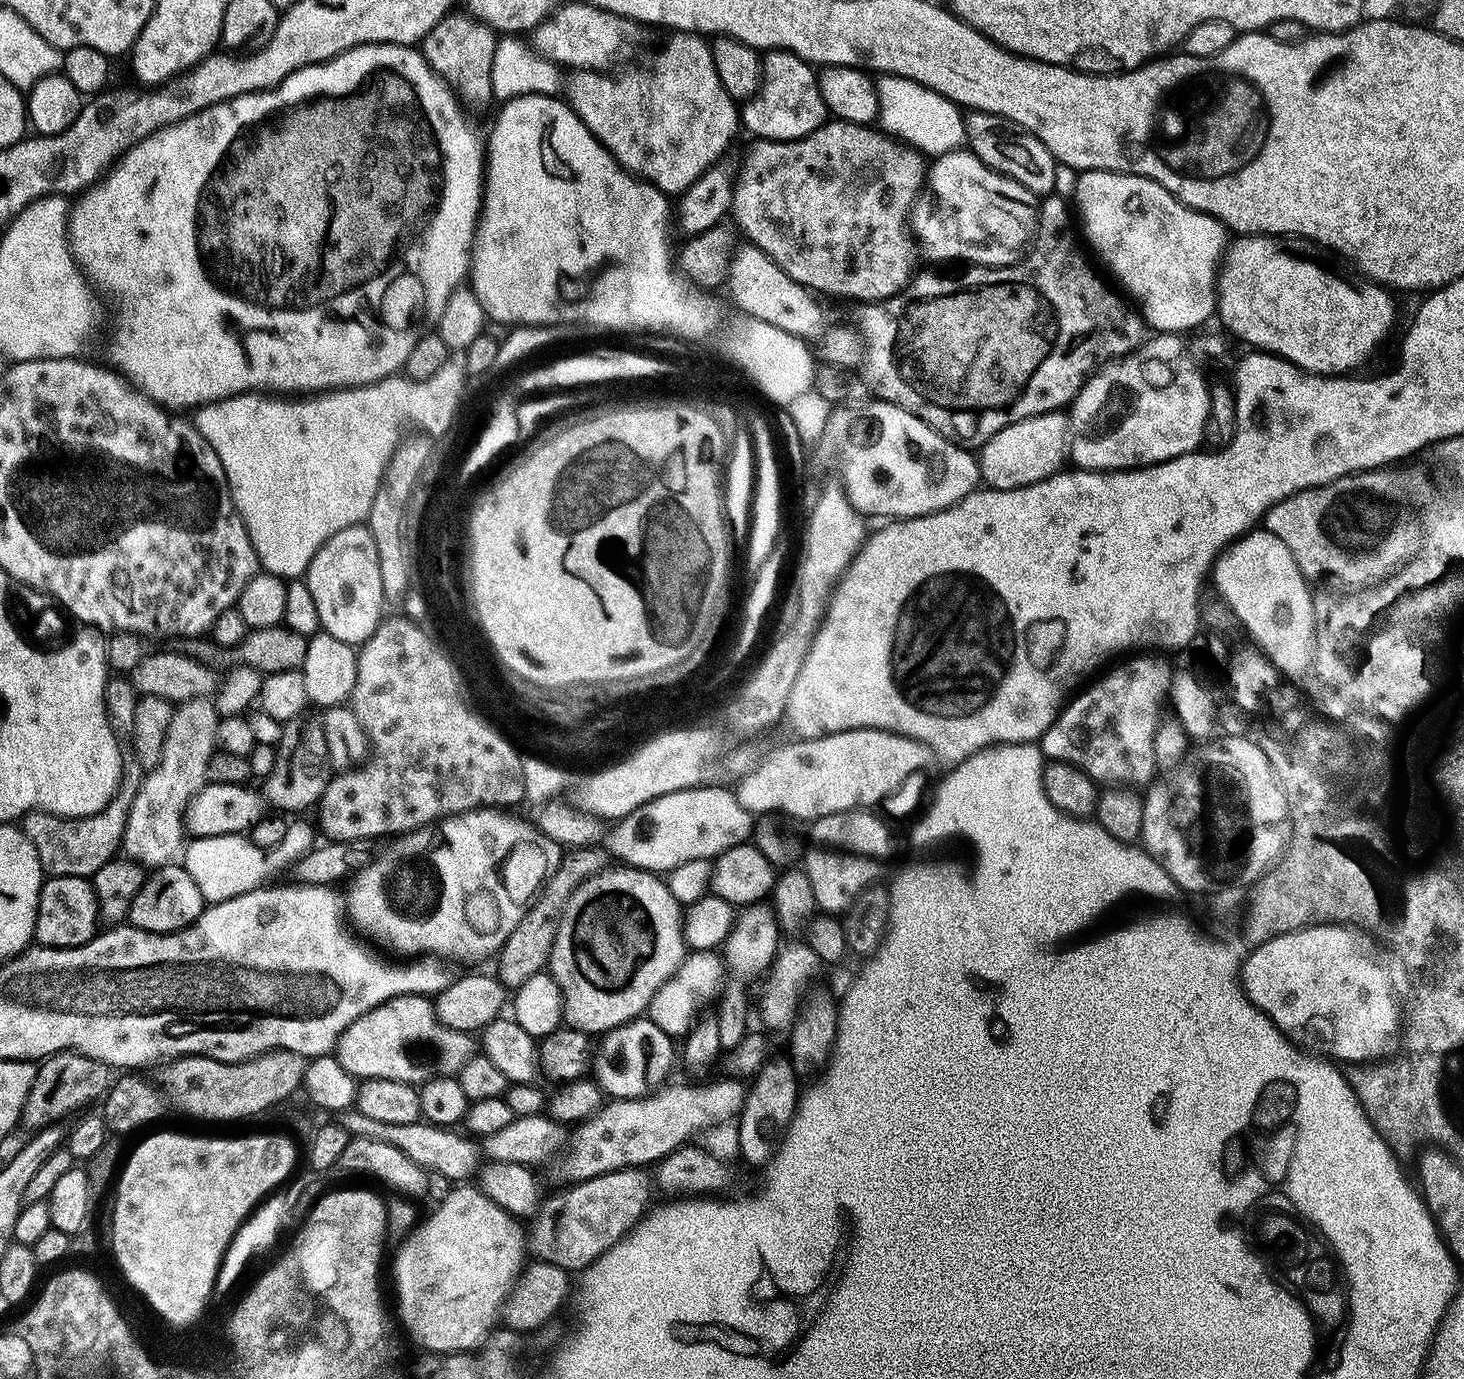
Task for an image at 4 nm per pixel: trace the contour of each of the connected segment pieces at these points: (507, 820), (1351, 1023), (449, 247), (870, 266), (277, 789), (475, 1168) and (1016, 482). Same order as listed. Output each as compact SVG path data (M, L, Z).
M496 806L475 808L472 812L459 812L456 816L446 816L434 824L428 824L424 828L415 828L413 832L405 832L391 842L385 843L388 845L381 852L379 849L368 864L347 881L349 884L348 896L346 892L346 916L351 927L357 933L365 932L370 939L377 940L378 943L385 944L386 947L408 956L404 958L416 958L421 954L427 954L432 958L441 956L444 960L484 960L487 956L495 957L506 940L510 938L511 932L518 926L518 922L522 921L523 915L531 907L537 892L554 874L562 855L561 845L540 831L535 823L527 824L524 820L515 820L508 812L511 811L501 810Z
M1351 922L1346 924L1309 924L1307 928L1295 928L1289 932L1282 932L1255 945L1251 949L1252 953L1246 958L1243 957L1240 965L1240 985L1244 987L1244 992L1250 998L1253 1006L1265 1012L1278 1026L1280 1032L1284 1033L1293 1044L1299 1044L1305 1050L1311 1050L1321 1057L1331 1058L1336 1062L1350 1060L1348 1062L1354 1066L1379 1062L1391 1057L1402 1043L1402 1008L1400 1012L1400 1000L1396 997L1396 988L1392 985L1392 976L1388 973L1387 966L1380 961L1380 956L1376 953L1376 944L1371 938L1373 939L1365 929Z
M359 44L356 48L346 50L332 60L324 60L320 64L299 68L297 72L290 74L274 88L263 92L247 92L244 96L236 96L233 100L210 106L206 110L188 116L185 120L179 120L177 124L171 124L150 134L145 140L135 144L91 188L75 197L68 213L68 245L72 248L72 256L78 261L80 269L89 281L105 297L112 296L113 302L120 307L116 312L116 329L112 332L112 345L108 348L107 363L132 387L169 410L184 410L180 408L195 410L206 404L213 404L216 400L242 396L246 392L319 394L325 390L338 388L360 388L364 384L373 384L384 380L387 376L397 375L403 369L415 343L435 325L442 310L446 310L446 302L454 294L454 290L465 283L472 266L472 245L476 242L480 201L484 199L486 144L482 136L476 133L475 126L464 117L463 110L465 111L456 93L428 65L419 47L406 44Z
M835 118L829 119L821 128L815 128L797 140L762 140L751 141L753 144L744 152L744 161L735 173L732 181L732 204L730 220L742 233L747 243L753 244L758 250L768 255L776 265L794 282L811 290L813 293L825 292L828 296L837 296L840 300L860 300L861 305L875 304L878 300L889 300L898 294L912 281L917 271L916 256L918 244L910 231L910 217L912 207L926 187L926 160L917 149L903 142L897 142L891 135L885 134L879 127L867 124L855 124Z
M305 710L283 725L280 743L275 745L276 761L273 770L263 777L262 795L273 809L283 813L319 805L330 779L324 717L319 711Z
M349 1110L339 1113L338 1123L352 1136L378 1138L378 1142L388 1142L397 1150L402 1150L410 1162L414 1162L428 1173L442 1175L451 1182L468 1182L477 1175L482 1167L481 1149L475 1139L467 1135L459 1136L456 1130L447 1130L439 1124L430 1124L423 1119L390 1126L390 1122L378 1122L366 1118L366 1114Z
M1063 411L1043 412L1037 416L1031 416L1025 420L1014 422L998 434L994 434L979 449L980 478L988 488L998 490L1014 490L1022 486L1030 486L1034 482L1044 480L1047 476L1053 476L1061 471L1063 460L1066 460L1066 416Z

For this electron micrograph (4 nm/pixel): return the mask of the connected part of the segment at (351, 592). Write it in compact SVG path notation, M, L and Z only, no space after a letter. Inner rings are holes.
M363 523L331 536L314 554L306 573L323 631L351 646L365 644L380 625L386 599L379 573L378 549Z

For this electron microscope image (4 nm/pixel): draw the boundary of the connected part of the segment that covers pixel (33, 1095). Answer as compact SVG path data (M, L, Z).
M75 1050L45 1057L37 1067L34 1082L23 1103L21 1125L28 1130L39 1130L57 1123L69 1111L101 1099L110 1087L111 1078L107 1065Z

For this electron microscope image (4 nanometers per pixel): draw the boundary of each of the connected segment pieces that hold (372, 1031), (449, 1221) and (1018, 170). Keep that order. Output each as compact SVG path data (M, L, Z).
M424 994L395 996L376 1008L371 1008L352 1022L352 1025L340 1035L334 1055L338 1062L351 1076L360 1080L370 1078L394 1078L398 1082L417 1086L432 1080L435 1076L455 1076L462 1065L474 1054L474 1040L462 1030L450 1030L450 1026L442 1026L436 1017L433 1001Z
M452 1186L446 1198L434 1208L395 1249L400 1318L411 1338L428 1352L471 1353L479 1349L497 1327L504 1299L526 1263L526 1228L476 1186Z
M969 111L964 117L964 139L967 147L983 164L1026 186L1026 190L1030 190L1037 198L1055 193L1057 160L1037 136L1027 132L1010 118L1002 118L989 112Z

